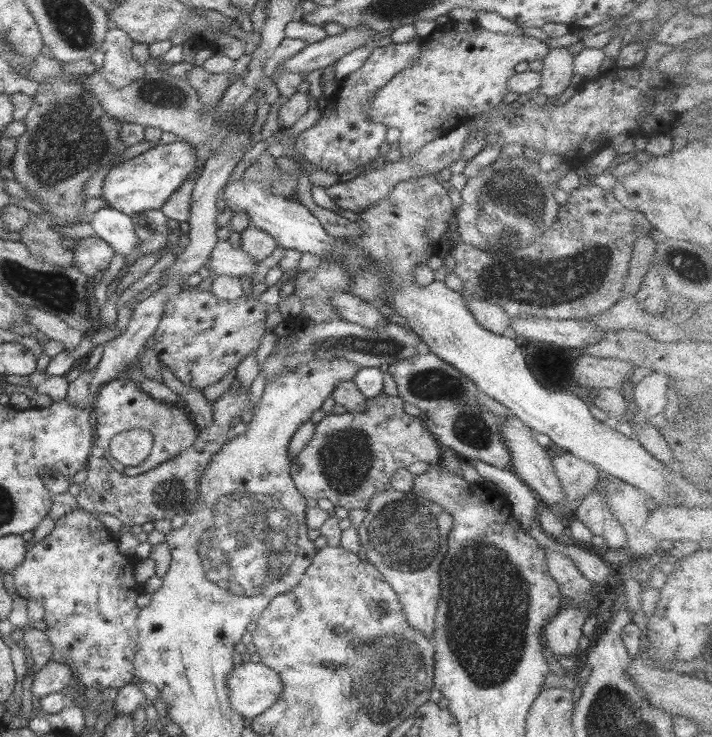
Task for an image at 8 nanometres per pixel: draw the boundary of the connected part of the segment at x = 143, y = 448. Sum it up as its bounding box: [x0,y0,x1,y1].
[108,429,153,467]

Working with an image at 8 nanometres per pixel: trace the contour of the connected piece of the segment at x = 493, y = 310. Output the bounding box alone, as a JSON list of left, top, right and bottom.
[463,295,509,335]

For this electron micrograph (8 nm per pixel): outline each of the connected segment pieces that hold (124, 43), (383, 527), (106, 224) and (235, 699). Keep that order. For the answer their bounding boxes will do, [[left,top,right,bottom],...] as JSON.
[[97,28,145,87],[355,488,453,641],[88,208,137,255],[225,662,282,719]]

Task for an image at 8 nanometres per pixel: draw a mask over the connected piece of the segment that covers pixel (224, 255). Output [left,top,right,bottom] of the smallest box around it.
[205,239,256,279]

